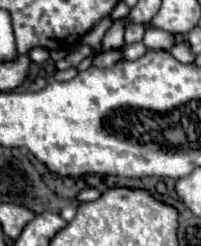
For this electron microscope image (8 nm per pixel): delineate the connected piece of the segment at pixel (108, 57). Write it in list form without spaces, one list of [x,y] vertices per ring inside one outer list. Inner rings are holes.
[[[108,50],[108,52],[102,52],[102,54],[96,54],[96,56],[94,56],[94,66],[98,66],[98,68],[110,68],[110,66],[114,66],[120,58],[122,58],[120,50]]]

